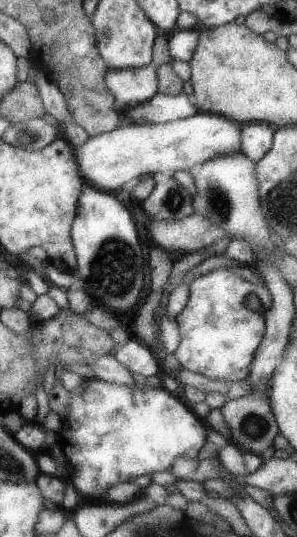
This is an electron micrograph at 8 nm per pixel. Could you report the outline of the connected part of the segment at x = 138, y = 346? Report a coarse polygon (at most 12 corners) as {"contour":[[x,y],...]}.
{"contour":[[138,339],[113,351],[131,374],[158,373],[154,351]]}

